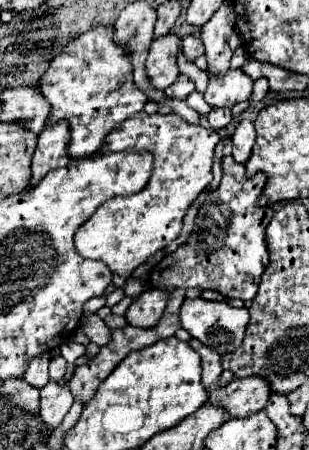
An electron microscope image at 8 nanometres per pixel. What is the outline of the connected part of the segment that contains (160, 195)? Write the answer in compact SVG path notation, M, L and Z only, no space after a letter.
M136 113L128 117L120 129L108 133L100 153L106 151L152 151L154 173L148 185L134 195L114 197L100 205L94 215L78 227L74 235L76 251L82 257L104 261L114 275L130 277L156 251L164 249L182 231L182 219L190 203L212 181L212 157L220 135L212 129L190 125L176 115Z

